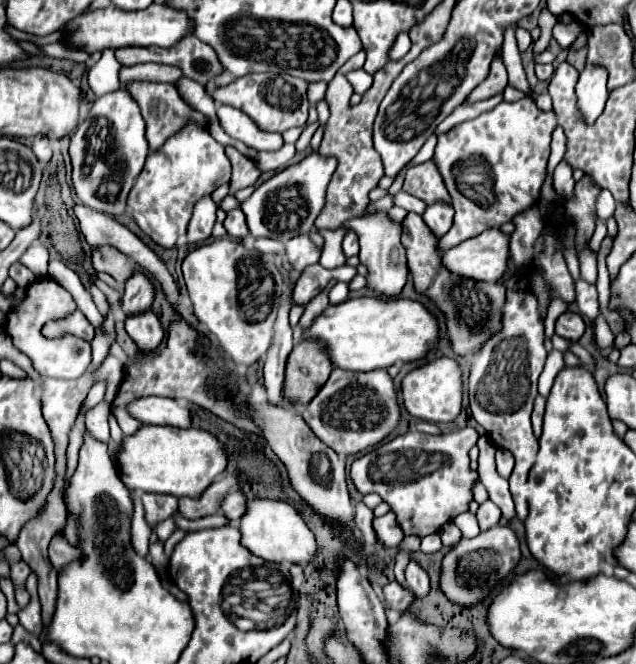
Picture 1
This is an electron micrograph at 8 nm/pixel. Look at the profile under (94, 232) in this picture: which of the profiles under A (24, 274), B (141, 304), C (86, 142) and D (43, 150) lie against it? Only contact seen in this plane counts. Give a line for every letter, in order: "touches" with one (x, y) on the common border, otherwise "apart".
A: apart
B: touches (149, 275)
C: touches (97, 211)
D: apart

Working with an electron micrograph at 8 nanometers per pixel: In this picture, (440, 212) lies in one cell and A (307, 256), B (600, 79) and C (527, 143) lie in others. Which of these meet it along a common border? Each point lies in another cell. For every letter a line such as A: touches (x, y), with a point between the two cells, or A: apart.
A: apart
B: apart
C: touches (452, 221)

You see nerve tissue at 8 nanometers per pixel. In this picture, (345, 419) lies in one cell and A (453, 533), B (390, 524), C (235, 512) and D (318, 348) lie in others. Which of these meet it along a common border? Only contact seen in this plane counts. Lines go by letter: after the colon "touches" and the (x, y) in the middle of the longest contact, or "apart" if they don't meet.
A: apart
B: apart
C: apart
D: touches (319, 390)

